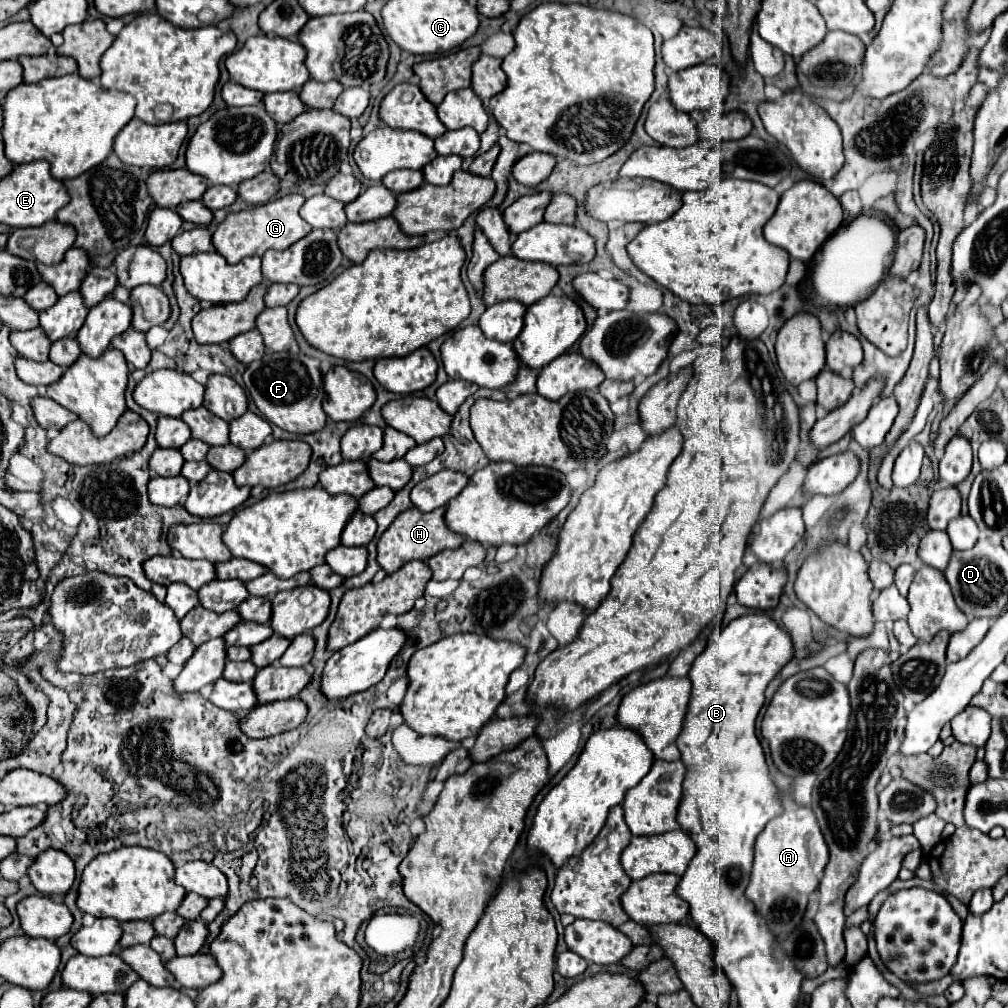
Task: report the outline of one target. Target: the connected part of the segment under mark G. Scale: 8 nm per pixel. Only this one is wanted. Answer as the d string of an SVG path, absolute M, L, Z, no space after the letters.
M284 195L276 201L268 201L264 205L240 211L240 213L230 213L214 231L212 243L216 251L228 261L228 263L238 263L244 257L250 255L264 255L266 249L288 249L292 243L302 239L312 231L312 227L300 217L300 207L306 199L302 195Z

